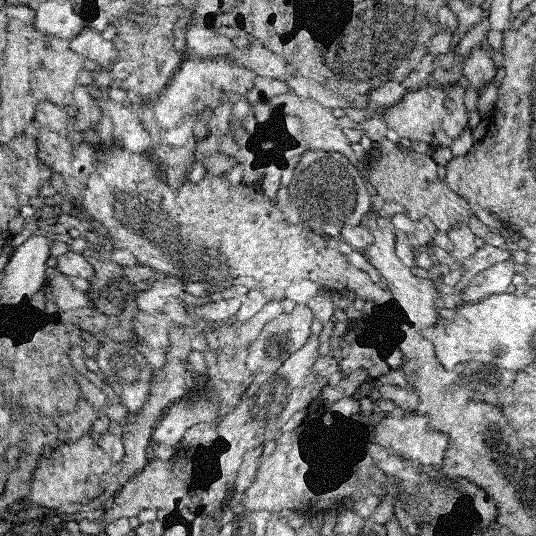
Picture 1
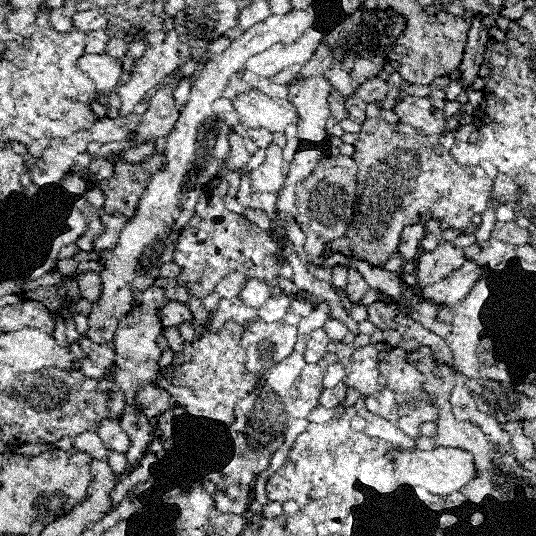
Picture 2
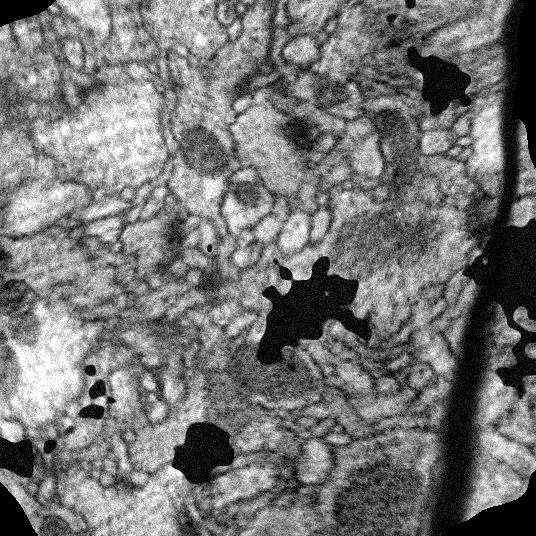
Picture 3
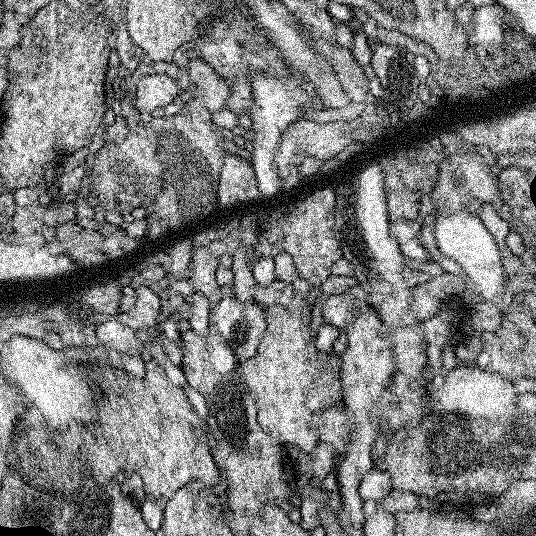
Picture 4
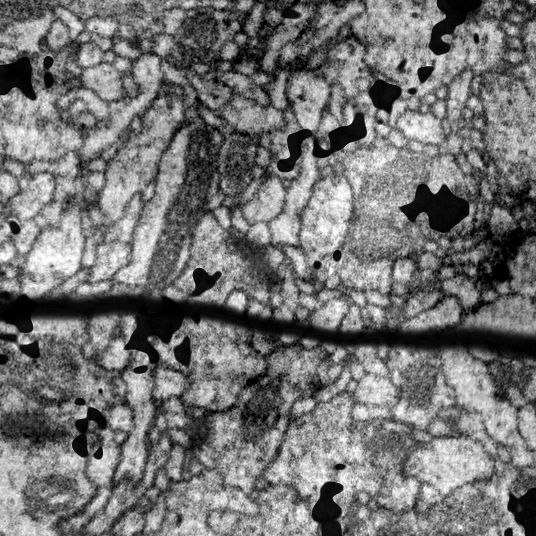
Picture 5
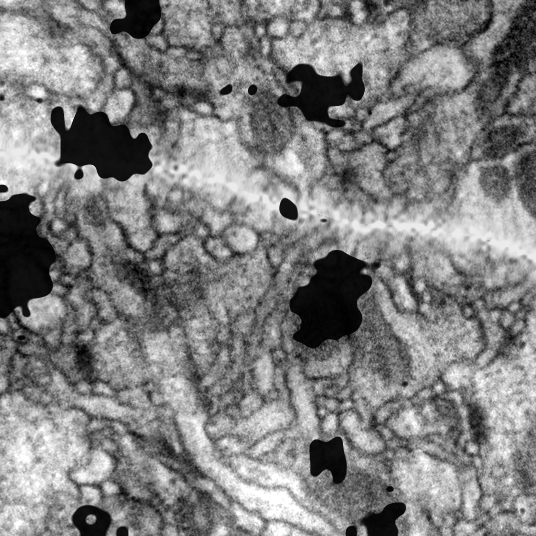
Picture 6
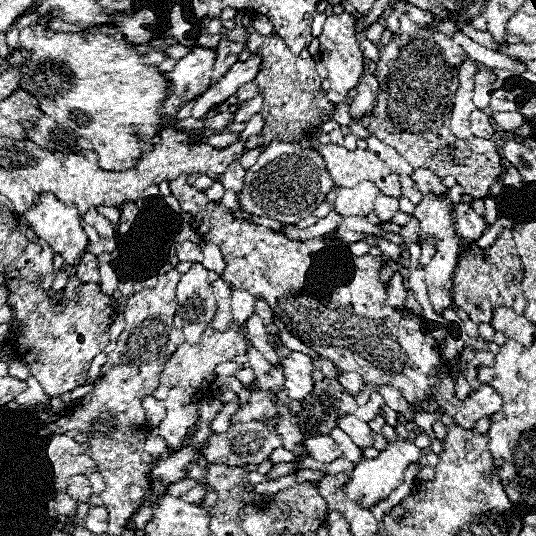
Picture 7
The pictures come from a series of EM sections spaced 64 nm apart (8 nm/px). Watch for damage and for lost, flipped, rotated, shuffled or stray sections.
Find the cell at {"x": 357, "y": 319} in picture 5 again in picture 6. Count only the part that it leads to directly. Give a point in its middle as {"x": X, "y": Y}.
{"x": 346, "y": 246}

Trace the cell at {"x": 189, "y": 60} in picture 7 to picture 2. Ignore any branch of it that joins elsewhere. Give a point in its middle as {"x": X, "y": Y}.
{"x": 455, "y": 289}

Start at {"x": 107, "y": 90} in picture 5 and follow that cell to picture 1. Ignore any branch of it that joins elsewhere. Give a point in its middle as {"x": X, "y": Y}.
{"x": 88, "y": 44}

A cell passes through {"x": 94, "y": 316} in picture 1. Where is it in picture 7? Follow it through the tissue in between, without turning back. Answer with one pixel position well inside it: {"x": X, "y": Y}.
{"x": 286, "y": 427}

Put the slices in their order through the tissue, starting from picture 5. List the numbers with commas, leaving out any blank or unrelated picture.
5, 4, 2, 6, 3, 7, 1

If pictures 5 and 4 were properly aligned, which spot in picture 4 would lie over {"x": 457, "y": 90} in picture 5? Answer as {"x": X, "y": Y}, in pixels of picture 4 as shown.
{"x": 128, "y": 51}

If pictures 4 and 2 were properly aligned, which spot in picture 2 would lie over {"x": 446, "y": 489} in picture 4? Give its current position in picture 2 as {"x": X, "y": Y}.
{"x": 44, "y": 428}

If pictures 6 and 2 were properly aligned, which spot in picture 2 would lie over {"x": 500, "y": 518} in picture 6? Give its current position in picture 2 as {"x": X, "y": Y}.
{"x": 506, "y": 12}

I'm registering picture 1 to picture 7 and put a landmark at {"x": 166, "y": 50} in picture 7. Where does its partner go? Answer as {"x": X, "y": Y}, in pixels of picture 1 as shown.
{"x": 524, "y": 285}

